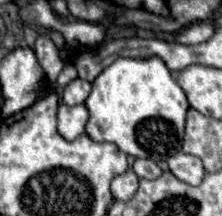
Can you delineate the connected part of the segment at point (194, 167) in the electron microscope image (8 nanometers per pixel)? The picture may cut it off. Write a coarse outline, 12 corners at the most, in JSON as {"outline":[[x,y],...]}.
{"outline":[[182,151],[168,159],[170,173],[188,185],[206,175],[200,159]]}

